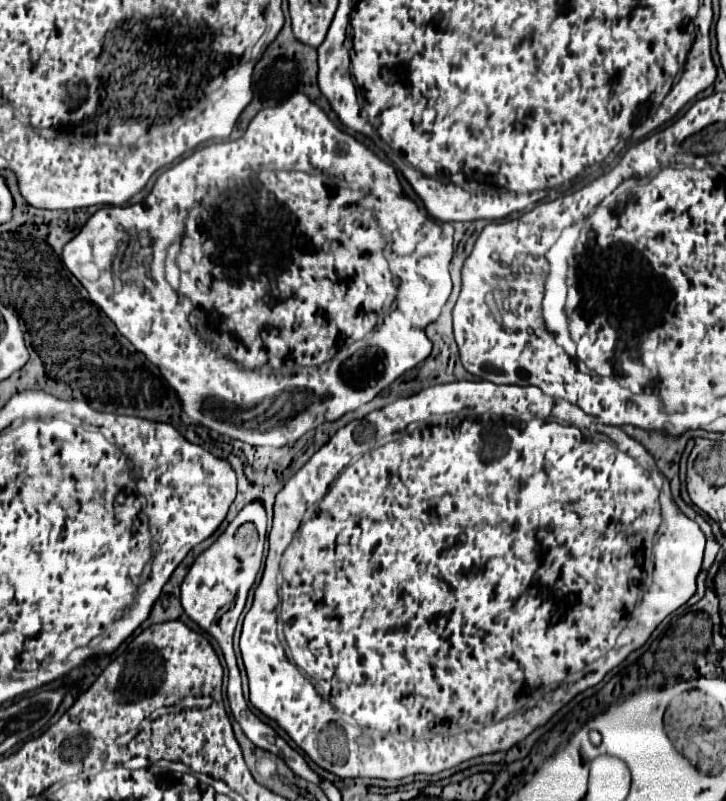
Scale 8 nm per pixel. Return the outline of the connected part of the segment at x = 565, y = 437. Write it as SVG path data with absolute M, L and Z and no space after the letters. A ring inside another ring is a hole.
M455 381L423 389L411 397L401 397L383 409L371 411L363 419L351 421L277 493L263 579L255 589L253 607L245 615L241 631L241 655L251 691L249 701L261 713L277 721L319 767L341 779L401 779L415 773L439 773L477 755L511 749L535 727L547 723L549 717L577 693L597 685L631 651L639 649L669 613L687 603L695 593L705 535L699 525L675 505L669 481L655 466L653 456L643 445L619 427L603 425L595 417L581 413L575 405L569 405L569 401L543 395L537 387ZM309 509L313 517L303 523ZM535 689L543 689L543 697L533 707L523 709L525 697Z

